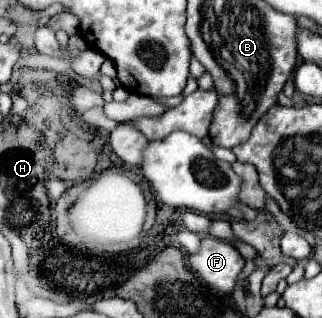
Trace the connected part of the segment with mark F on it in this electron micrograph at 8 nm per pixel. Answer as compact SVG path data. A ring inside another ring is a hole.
M202 237L200 249L188 255L187 261L205 285L226 295L234 293L246 265L244 257L232 247L232 243L214 237Z

